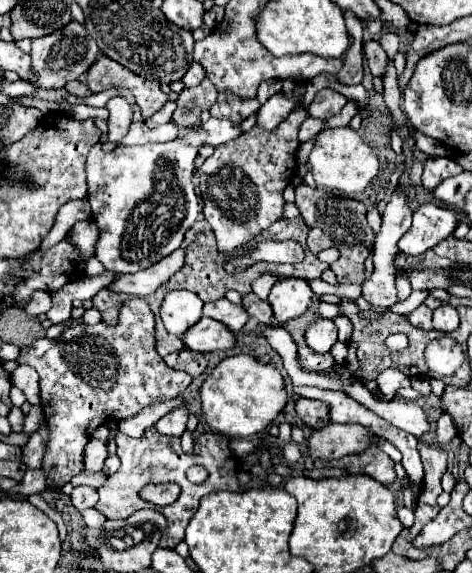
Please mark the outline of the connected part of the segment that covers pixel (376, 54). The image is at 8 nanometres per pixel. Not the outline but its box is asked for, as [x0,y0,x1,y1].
[363,39,387,77]

